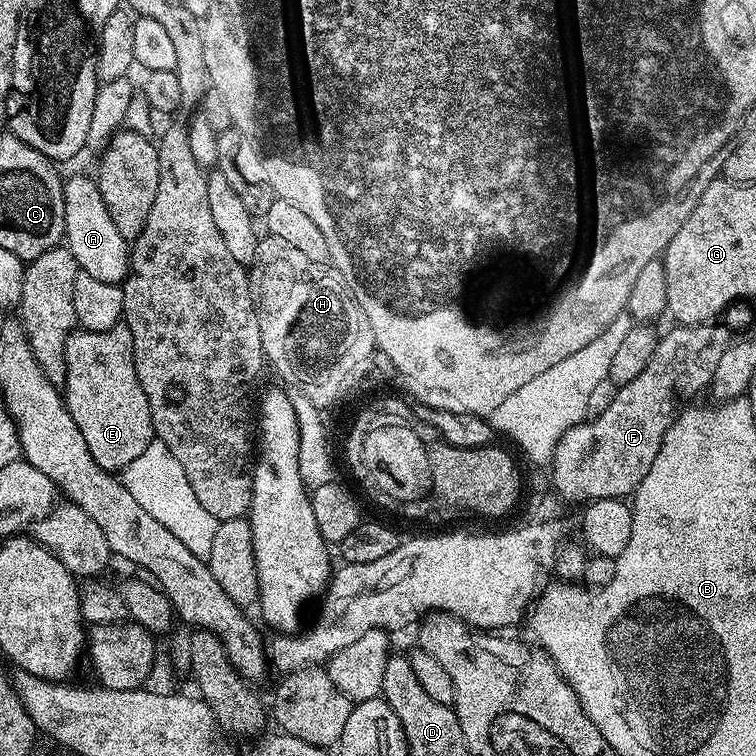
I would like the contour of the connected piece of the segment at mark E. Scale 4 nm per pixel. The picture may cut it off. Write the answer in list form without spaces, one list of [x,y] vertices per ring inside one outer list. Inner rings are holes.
[[[121,322],[101,332],[74,330],[66,342],[64,357],[68,372],[64,375],[62,395],[68,413],[74,418],[82,438],[86,438],[86,446],[90,446],[94,462],[107,472],[123,473],[124,468],[130,466],[130,462],[134,462],[134,458],[138,458],[138,454],[142,454],[154,438],[150,402],[146,402],[146,394],[142,394],[142,386],[134,370],[134,342],[127,324]]]

